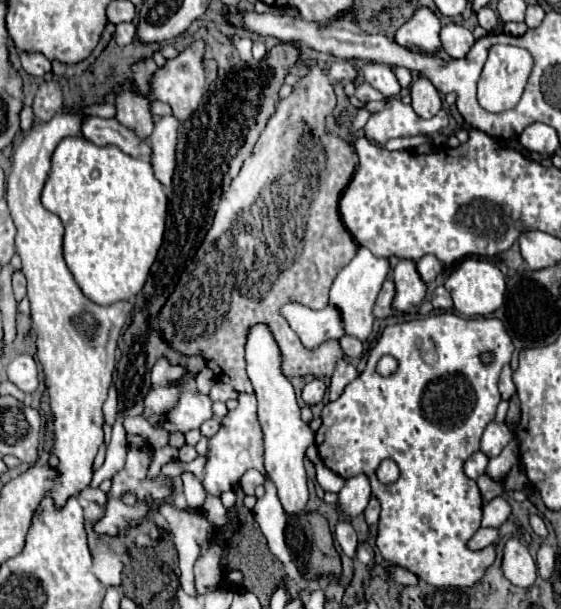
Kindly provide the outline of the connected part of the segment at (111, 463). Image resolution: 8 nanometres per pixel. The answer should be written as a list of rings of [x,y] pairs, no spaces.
[[[119,416],[113,424],[113,434],[111,434],[111,442],[107,446],[105,464],[97,472],[93,472],[93,480],[91,480],[89,486],[99,488],[103,480],[113,478],[117,472],[121,472],[123,466],[125,466],[125,460],[127,460],[127,450],[129,450],[127,432],[123,428],[123,418]]]

